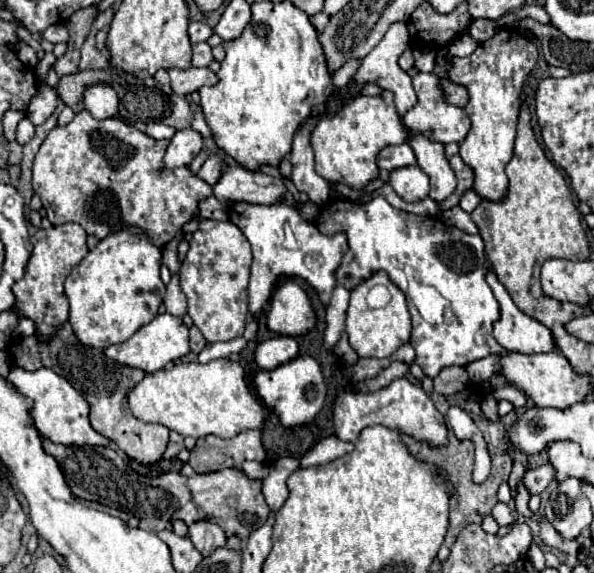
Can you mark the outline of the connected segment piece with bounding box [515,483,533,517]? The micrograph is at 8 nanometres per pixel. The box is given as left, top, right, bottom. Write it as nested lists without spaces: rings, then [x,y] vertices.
[[[519,483],[519,487],[517,487],[517,497],[515,497],[515,509],[517,509],[517,513],[523,513],[525,517],[531,517],[533,513],[527,509],[527,501],[529,501],[529,493],[527,493],[527,489],[523,487],[523,483]]]

